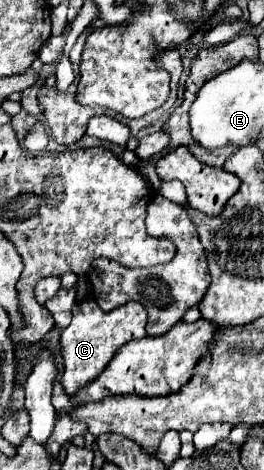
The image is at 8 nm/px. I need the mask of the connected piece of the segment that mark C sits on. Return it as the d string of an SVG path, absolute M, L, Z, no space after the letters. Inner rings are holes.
M84 299L74 305L72 313L72 323L62 331L60 337L60 349L64 357L62 385L68 395L74 395L78 389L92 383L106 369L120 345L146 335L146 309L138 301L128 301L104 313L102 309L98 309L98 303L94 299Z

